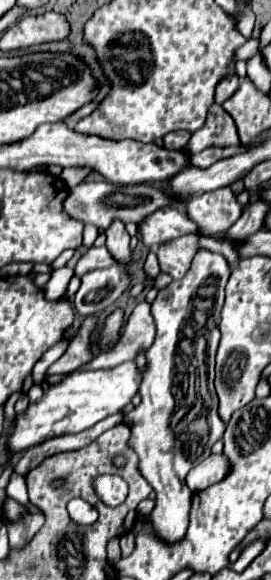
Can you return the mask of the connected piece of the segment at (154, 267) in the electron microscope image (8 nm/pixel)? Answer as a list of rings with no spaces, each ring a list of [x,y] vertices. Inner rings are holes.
[[[154,251],[148,253],[146,257],[146,263],[144,263],[144,273],[146,273],[146,279],[156,279],[160,275],[160,267],[158,267],[158,257]]]

